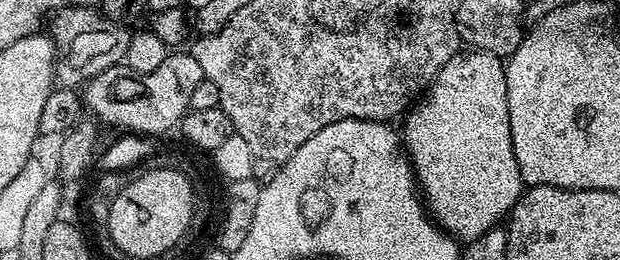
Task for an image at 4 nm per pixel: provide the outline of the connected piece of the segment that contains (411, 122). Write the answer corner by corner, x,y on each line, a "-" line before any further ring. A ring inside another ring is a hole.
483,49
458,52
448,59
448,63
444,63
421,100
405,114
404,120
406,126
400,129
404,152
414,168
420,197
429,216
462,243
472,242
484,235
484,231
501,226
524,192
524,182
512,147
503,58
485,53

